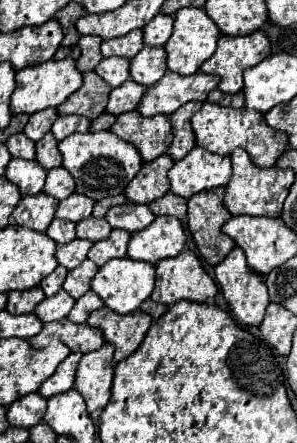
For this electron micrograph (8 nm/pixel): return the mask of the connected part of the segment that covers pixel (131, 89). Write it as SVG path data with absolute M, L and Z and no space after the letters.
M126 80L122 86L118 86L118 88L114 88L110 92L106 112L118 116L118 114L136 110L140 100L142 100L142 96L144 96L144 92L146 92L146 86L140 86L134 80Z

